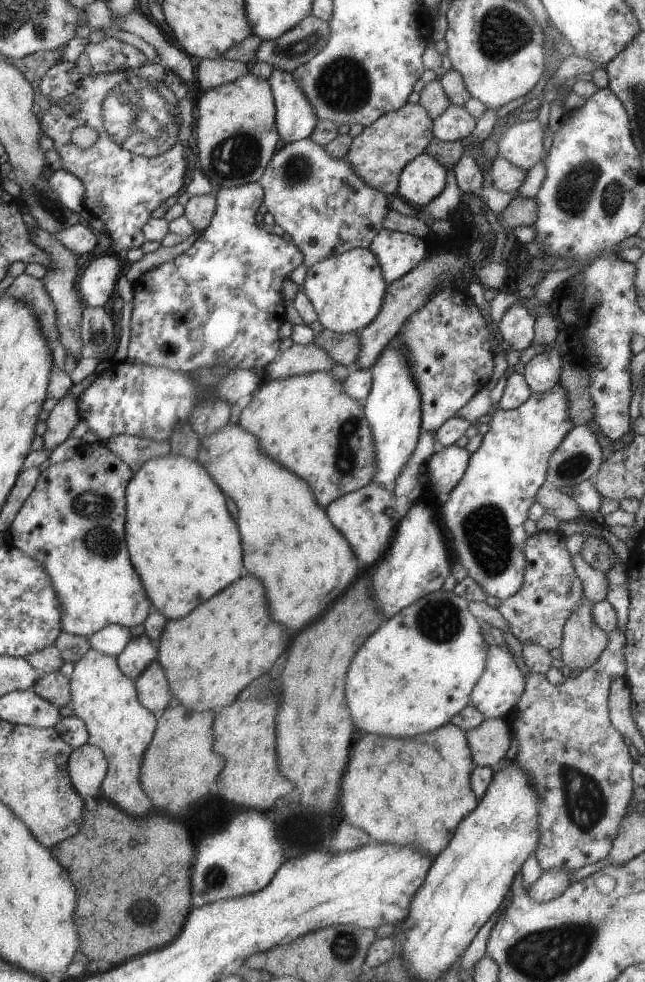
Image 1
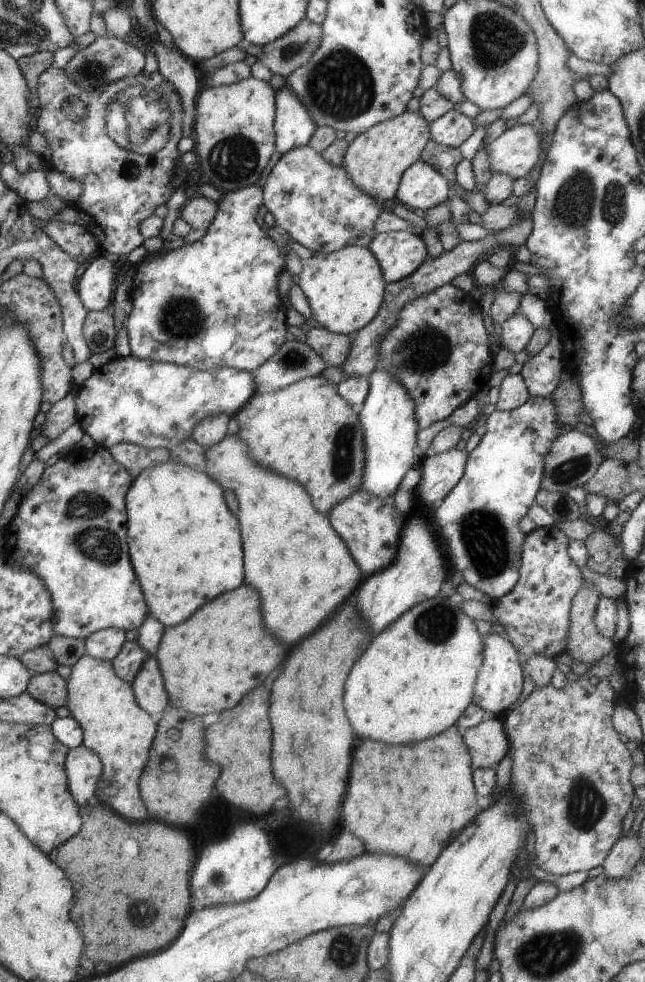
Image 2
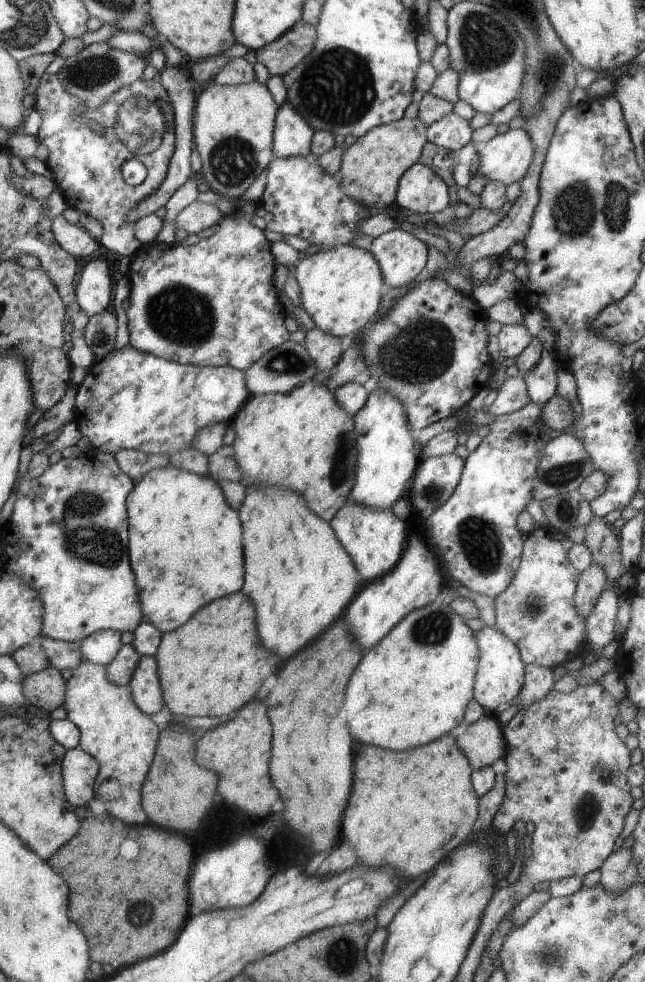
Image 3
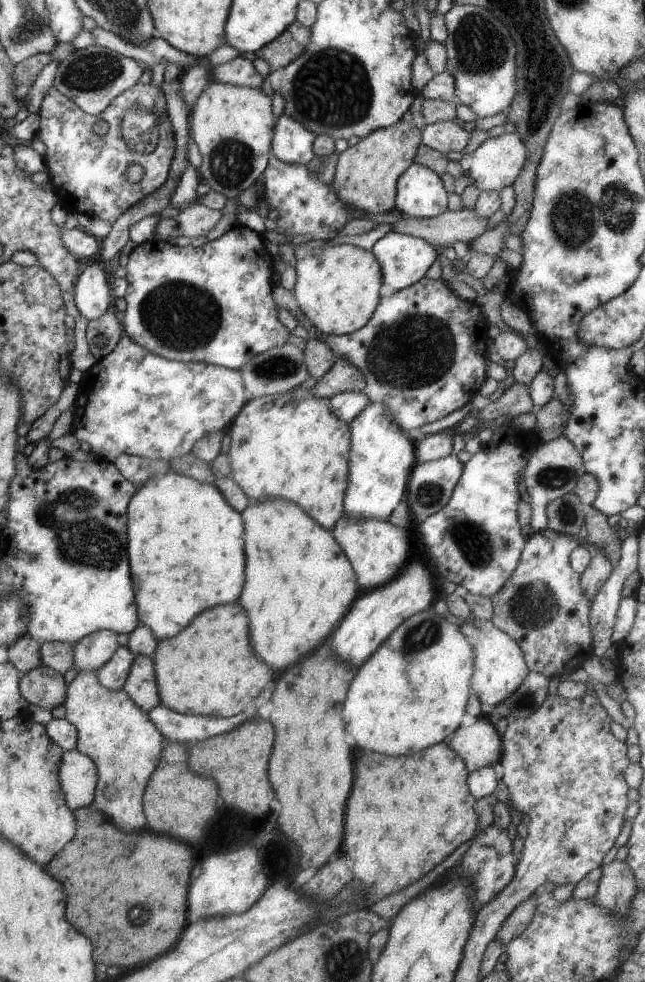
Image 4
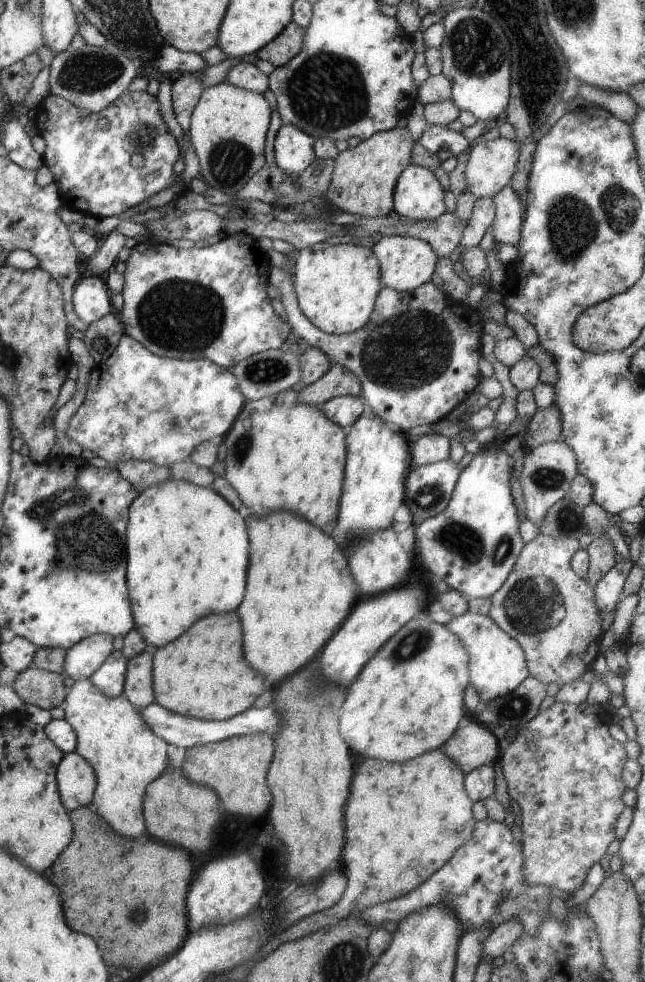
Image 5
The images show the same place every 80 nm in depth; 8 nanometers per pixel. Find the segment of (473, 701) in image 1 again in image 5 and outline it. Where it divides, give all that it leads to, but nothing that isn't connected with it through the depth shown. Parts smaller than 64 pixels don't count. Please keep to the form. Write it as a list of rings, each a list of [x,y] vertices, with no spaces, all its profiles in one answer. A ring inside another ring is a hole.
[[[465,611],[444,625],[466,648],[469,684],[477,691],[481,703],[509,694],[528,675],[519,643],[505,634],[491,617]]]

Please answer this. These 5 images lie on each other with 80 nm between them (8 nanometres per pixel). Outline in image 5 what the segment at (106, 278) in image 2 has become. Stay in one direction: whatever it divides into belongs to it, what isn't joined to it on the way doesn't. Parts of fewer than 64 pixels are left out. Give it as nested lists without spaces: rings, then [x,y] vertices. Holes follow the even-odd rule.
[[[89,275],[78,280],[72,292],[75,314],[86,324],[99,320],[104,314],[113,312],[112,303],[104,279]]]

